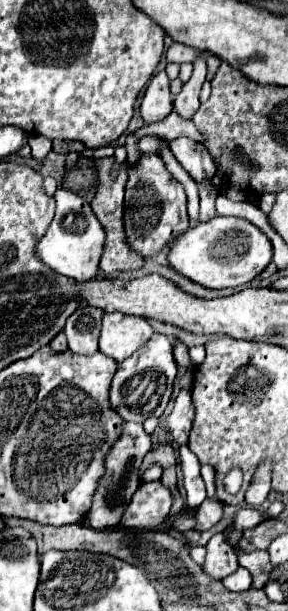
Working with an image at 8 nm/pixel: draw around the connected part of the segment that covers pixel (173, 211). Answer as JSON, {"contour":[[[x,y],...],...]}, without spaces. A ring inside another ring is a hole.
{"contour":[[[141,153],[137,165],[127,163],[127,185],[125,185],[125,233],[129,245],[143,257],[151,257],[161,251],[163,245],[173,241],[179,233],[189,227],[187,217],[187,195],[185,189],[155,153]]]}

